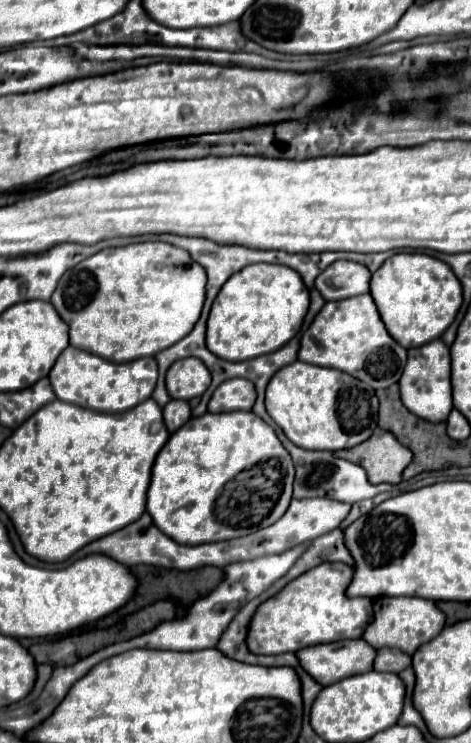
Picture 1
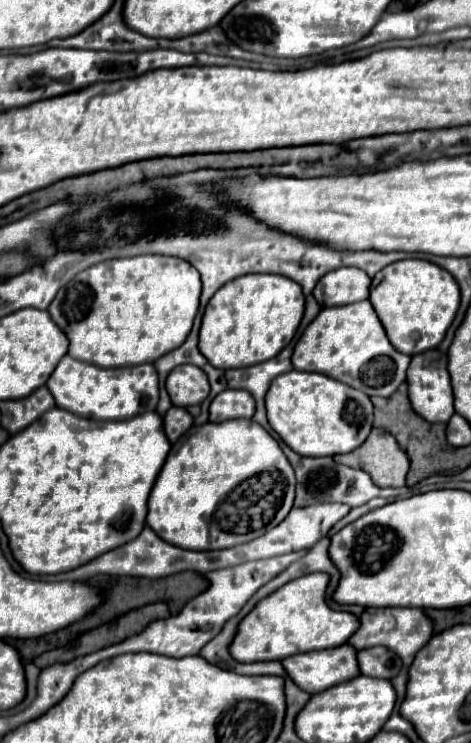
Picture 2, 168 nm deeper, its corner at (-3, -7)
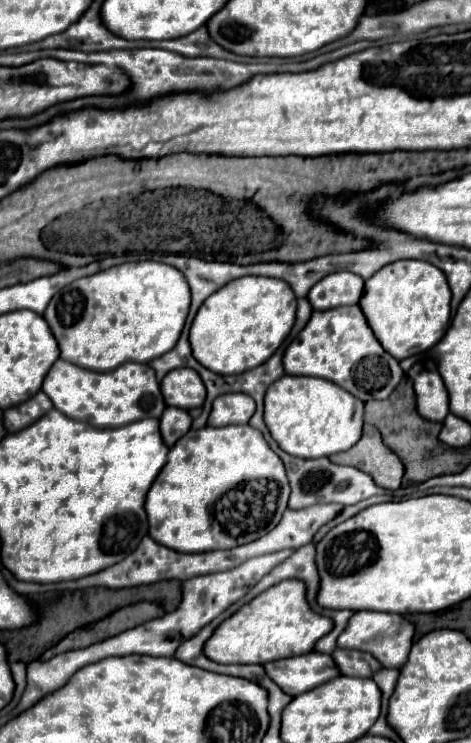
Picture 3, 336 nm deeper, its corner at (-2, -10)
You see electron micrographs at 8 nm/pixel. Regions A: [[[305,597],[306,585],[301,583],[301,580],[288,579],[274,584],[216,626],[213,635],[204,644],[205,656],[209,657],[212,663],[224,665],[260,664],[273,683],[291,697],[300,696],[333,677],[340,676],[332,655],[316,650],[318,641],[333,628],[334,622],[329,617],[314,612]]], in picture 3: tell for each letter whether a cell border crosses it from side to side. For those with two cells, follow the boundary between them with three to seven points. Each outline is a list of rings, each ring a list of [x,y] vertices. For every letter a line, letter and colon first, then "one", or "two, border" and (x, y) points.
A: two, border (315, 650), (274, 659), (262, 665)

